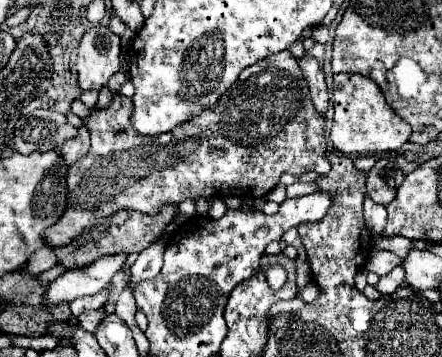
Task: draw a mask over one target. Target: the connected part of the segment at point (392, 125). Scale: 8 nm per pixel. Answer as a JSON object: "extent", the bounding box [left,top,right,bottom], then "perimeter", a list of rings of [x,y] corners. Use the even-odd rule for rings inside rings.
{"extent":[329,74,411,154],"perimeter":[[[335,74],[333,76],[333,126],[329,132],[331,144],[343,154],[379,154],[399,150],[411,136],[411,126],[395,114],[387,104],[381,88],[359,74]]]}

